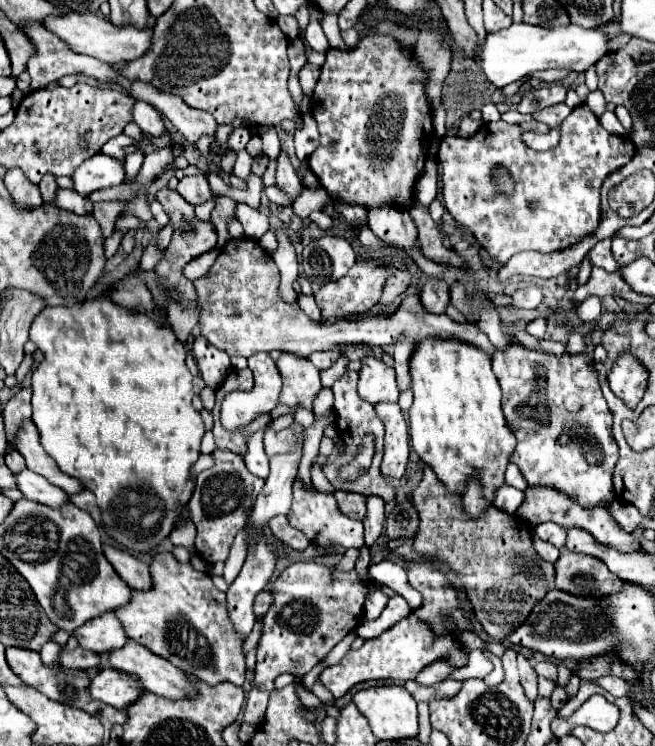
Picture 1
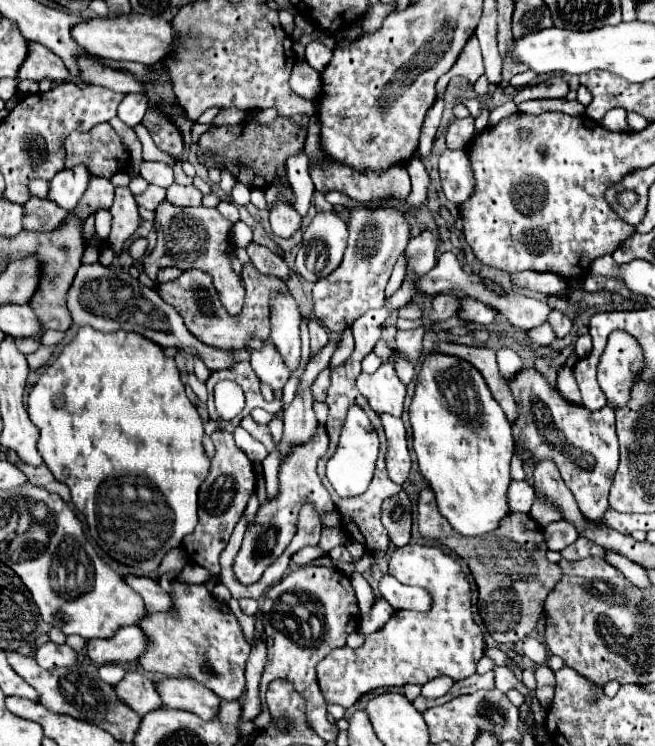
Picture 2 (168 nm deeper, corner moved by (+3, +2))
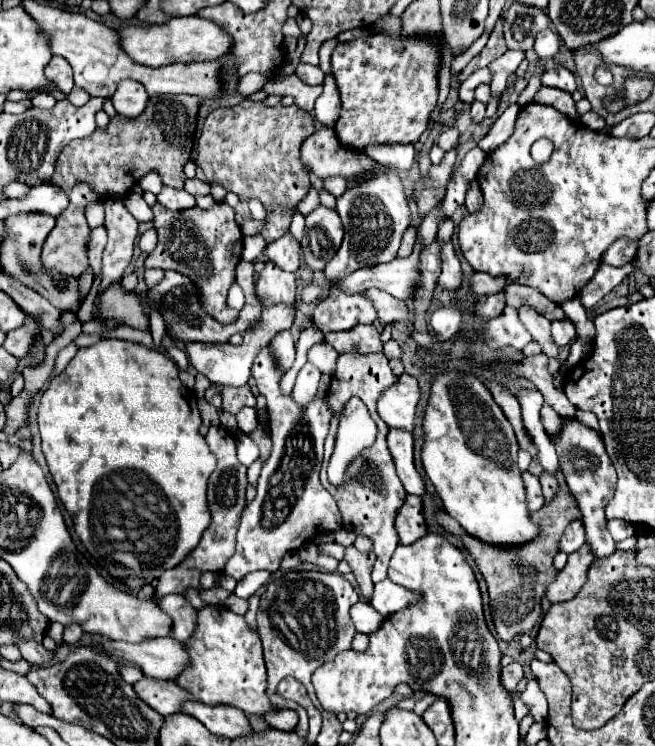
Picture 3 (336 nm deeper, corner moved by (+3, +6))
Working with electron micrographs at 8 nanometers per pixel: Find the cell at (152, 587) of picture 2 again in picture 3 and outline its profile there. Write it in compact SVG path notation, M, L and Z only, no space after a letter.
M170 595L170 597L162 597L158 601L160 609L164 609L172 621L172 637L180 643L186 643L192 633L196 631L196 621L198 621L198 611L182 597L182 595Z

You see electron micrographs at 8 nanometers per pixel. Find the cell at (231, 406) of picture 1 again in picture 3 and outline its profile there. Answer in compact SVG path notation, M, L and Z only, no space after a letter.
M280 331L272 339L270 347L274 349L276 359L282 365L282 369L288 371L292 367L292 363L294 363L294 339L292 339L292 333L290 331Z

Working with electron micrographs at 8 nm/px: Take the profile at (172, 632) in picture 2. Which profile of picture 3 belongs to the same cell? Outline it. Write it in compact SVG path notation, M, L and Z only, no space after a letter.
M208 605L202 611L198 611L198 627L194 635L186 643L186 651L190 655L190 665L182 671L178 677L178 685L198 697L206 705L230 705L246 715L266 715L270 711L276 711L266 695L266 667L262 657L262 645L256 631L248 627L242 615L232 613L226 607Z

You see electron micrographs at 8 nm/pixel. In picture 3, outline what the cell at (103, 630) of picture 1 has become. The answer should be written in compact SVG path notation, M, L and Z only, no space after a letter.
M172 637L146 639L136 645L124 641L110 641L104 645L104 651L112 653L112 657L116 659L138 665L146 677L158 681L176 681L176 677L190 663L184 645L180 645Z

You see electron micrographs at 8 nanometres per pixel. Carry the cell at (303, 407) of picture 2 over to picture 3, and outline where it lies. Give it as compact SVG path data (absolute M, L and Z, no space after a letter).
M304 365L296 377L296 385L294 385L294 399L298 405L306 405L314 393L318 391L318 381L320 381L320 371L316 367L308 367Z

